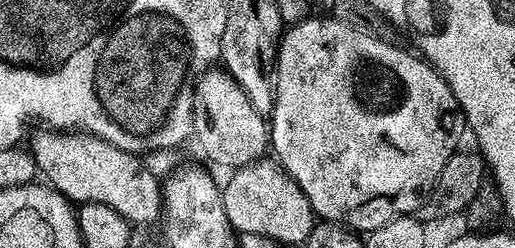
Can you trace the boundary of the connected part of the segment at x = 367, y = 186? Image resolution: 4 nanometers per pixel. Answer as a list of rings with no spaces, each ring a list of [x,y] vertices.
[[[308,16],[296,25],[289,25],[283,31],[279,47],[276,51],[276,68],[274,85],[276,88],[276,103],[270,119],[270,146],[276,155],[275,161],[302,188],[306,200],[310,200],[312,213],[317,219],[326,222],[339,222],[353,232],[377,230],[390,220],[412,216],[419,211],[420,206],[428,197],[428,182],[436,182],[436,178],[446,168],[444,158],[452,158],[458,147],[452,142],[452,130],[446,128],[442,120],[442,108],[450,98],[448,85],[440,78],[440,74],[415,53],[407,54],[400,46],[392,42],[383,42],[356,26],[347,26],[344,22],[335,22],[335,17],[328,16],[323,22],[320,18]]]

